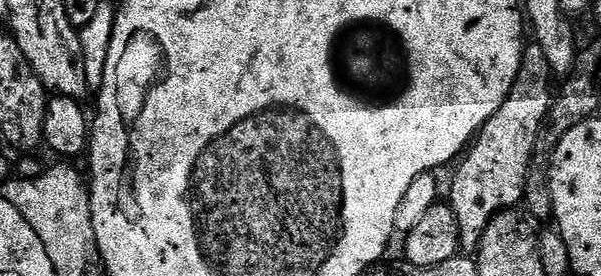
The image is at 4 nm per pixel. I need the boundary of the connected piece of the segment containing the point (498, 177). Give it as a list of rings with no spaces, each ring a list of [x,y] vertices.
[[[535,44],[526,45],[521,52],[519,72],[515,76],[511,92],[503,100],[495,116],[491,116],[491,120],[484,122],[477,132],[475,141],[468,147],[467,153],[456,163],[457,171],[454,172],[453,183],[449,186],[447,204],[455,212],[455,220],[459,220],[461,250],[466,255],[476,255],[477,245],[483,240],[483,232],[487,224],[491,224],[495,215],[512,211],[522,205],[525,185],[529,179],[529,167],[533,165],[533,153],[537,151],[537,141],[541,135],[545,117],[549,114],[551,101],[549,78],[551,79],[551,71],[547,64],[547,56],[543,56],[543,48]]]

